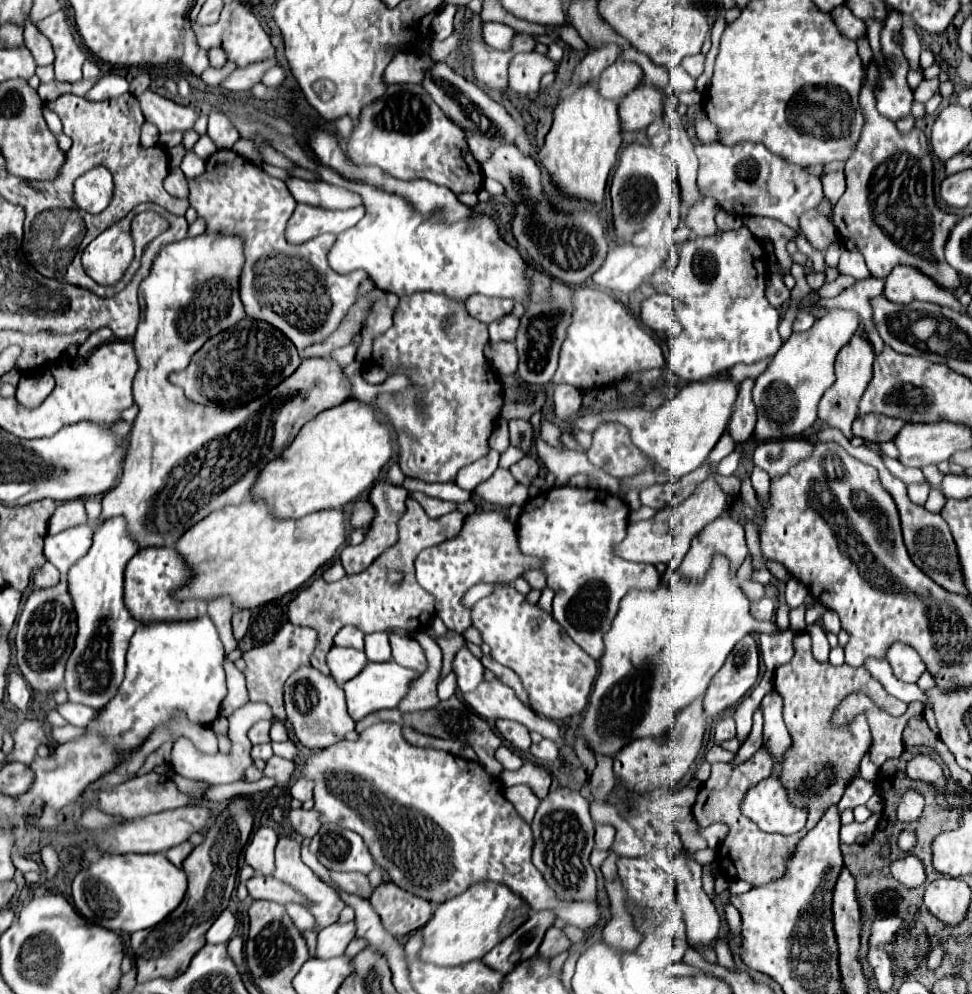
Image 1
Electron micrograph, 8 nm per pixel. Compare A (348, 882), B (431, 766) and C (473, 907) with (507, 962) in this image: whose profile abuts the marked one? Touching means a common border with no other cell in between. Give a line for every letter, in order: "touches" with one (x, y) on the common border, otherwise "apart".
A: apart
B: touches (546, 910)
C: touches (507, 936)

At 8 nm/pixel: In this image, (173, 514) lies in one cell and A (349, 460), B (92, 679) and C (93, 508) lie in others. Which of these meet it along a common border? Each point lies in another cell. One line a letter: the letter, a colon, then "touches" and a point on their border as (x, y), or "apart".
A: touches (292, 441)
B: touches (127, 527)
C: touches (101, 508)

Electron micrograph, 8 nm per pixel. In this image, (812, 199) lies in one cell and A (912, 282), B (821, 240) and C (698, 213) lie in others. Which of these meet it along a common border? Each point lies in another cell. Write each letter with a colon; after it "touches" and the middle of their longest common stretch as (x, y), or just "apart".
A: apart
B: touches (804, 232)
C: touches (714, 200)

